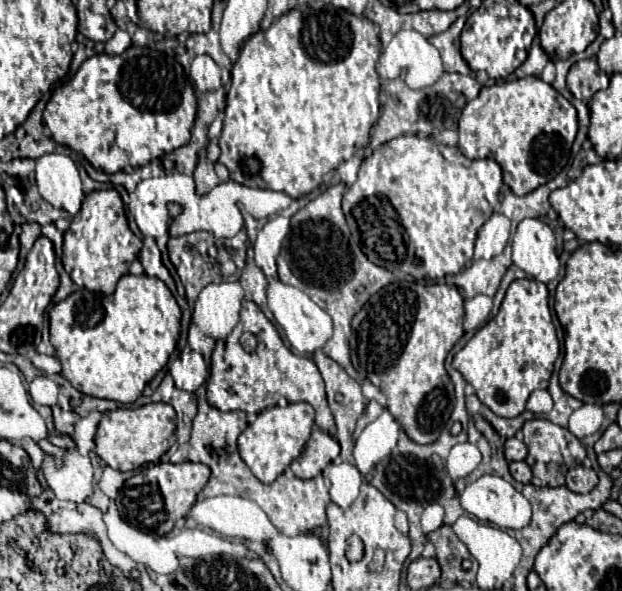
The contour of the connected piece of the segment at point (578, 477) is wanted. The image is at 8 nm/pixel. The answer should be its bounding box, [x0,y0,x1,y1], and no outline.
[566,464,598,494]

